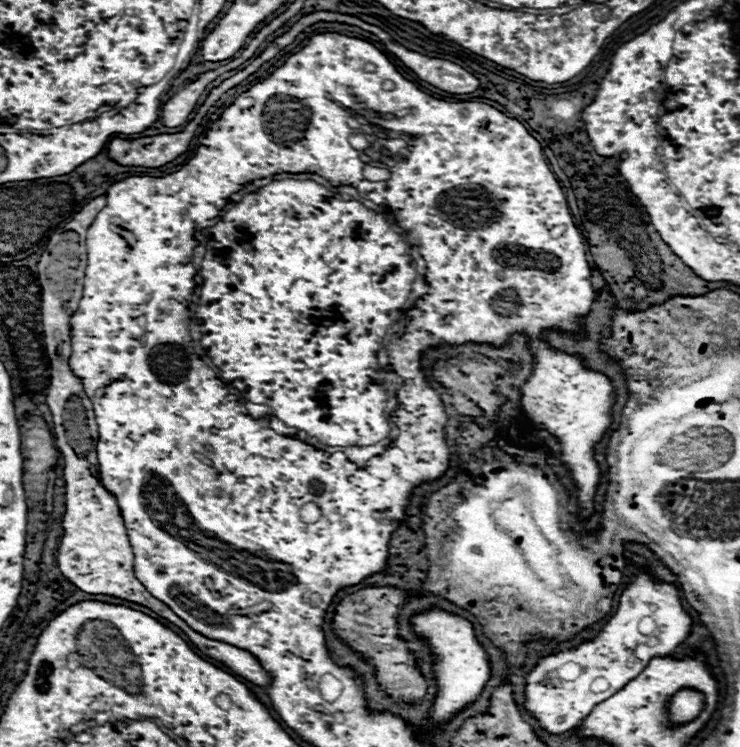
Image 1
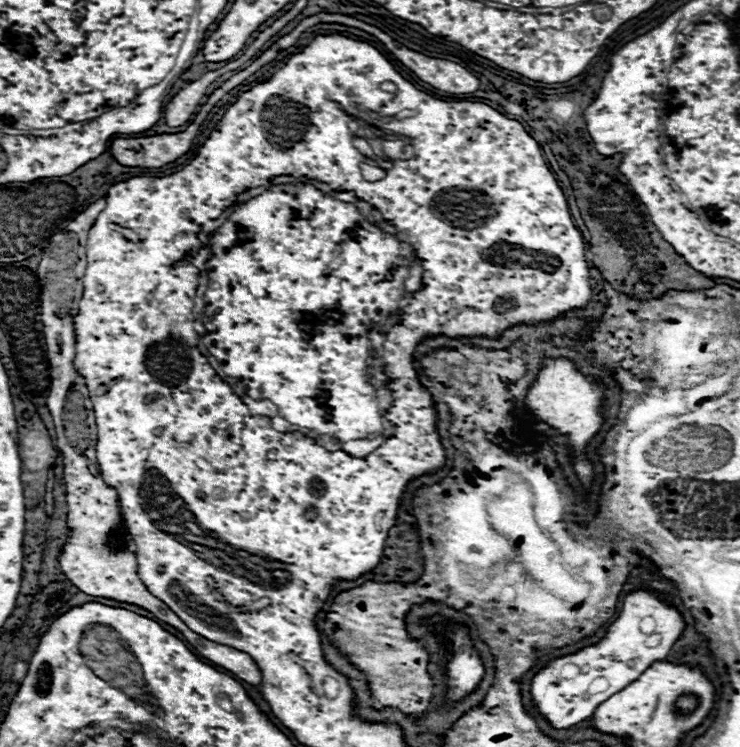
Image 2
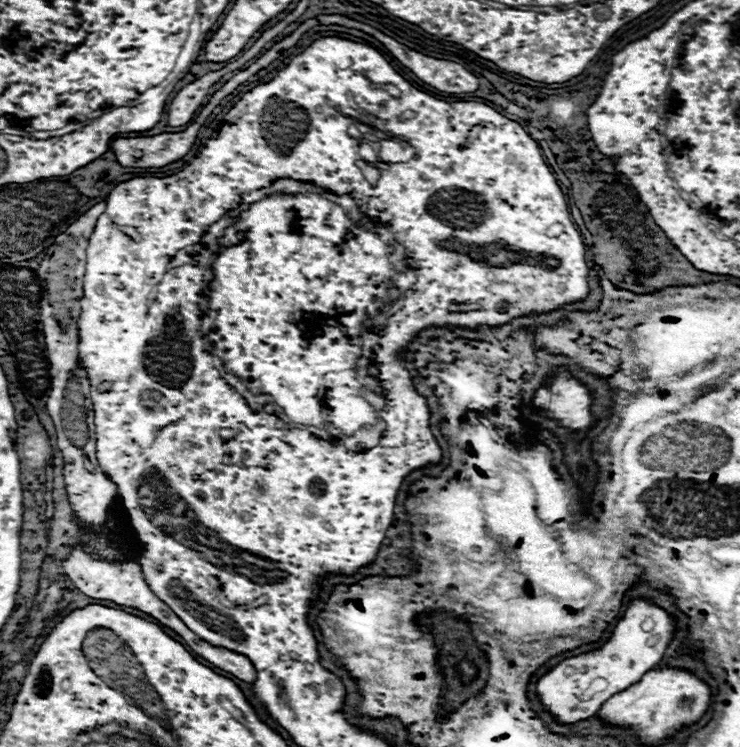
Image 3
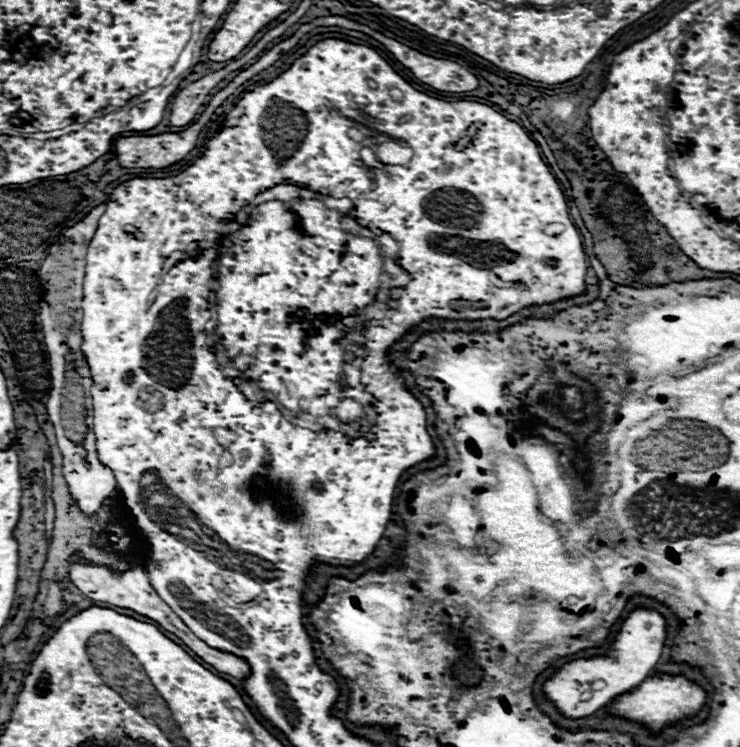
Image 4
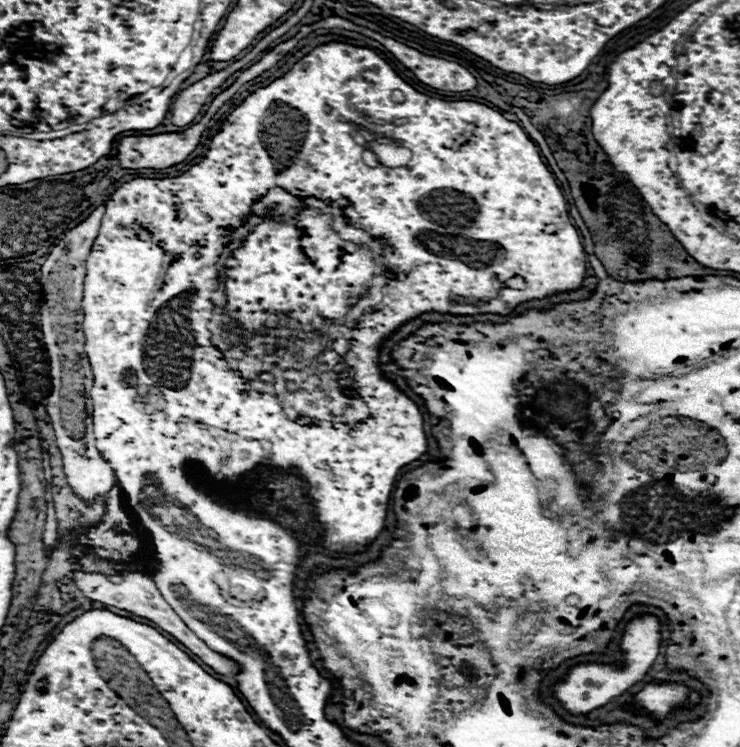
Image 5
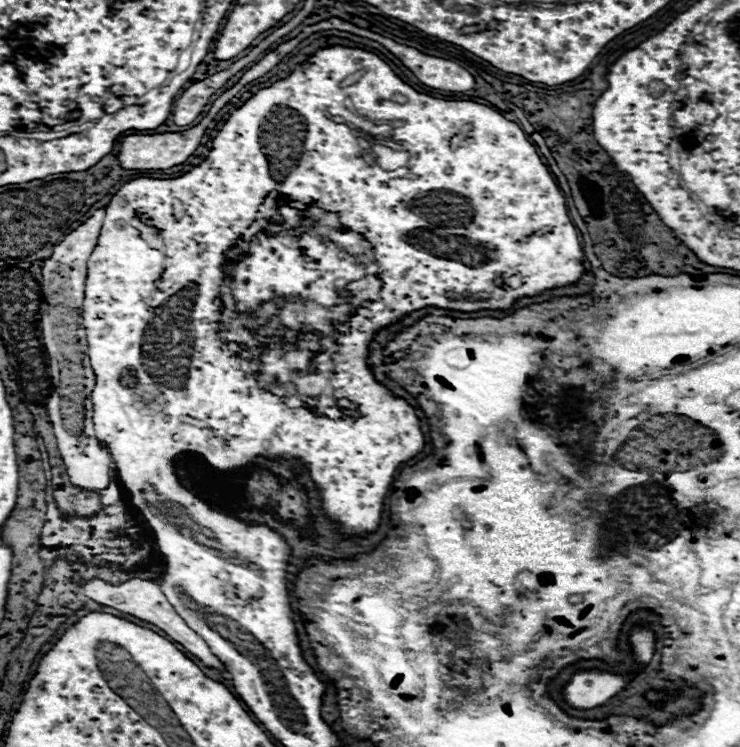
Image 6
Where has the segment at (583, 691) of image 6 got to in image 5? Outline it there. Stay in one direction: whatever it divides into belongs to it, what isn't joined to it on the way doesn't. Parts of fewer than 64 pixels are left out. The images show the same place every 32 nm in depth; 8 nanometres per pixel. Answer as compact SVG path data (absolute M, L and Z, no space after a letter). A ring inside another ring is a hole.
M636 616L632 622L628 622L624 636L620 640L620 648L624 652L624 662L620 664L594 662L594 664L578 664L570 668L564 682L552 686L554 698L558 698L558 702L570 714L588 714L594 708L604 706L610 698L622 694L624 688L630 688L632 684L642 680L660 650L660 620L656 616Z

